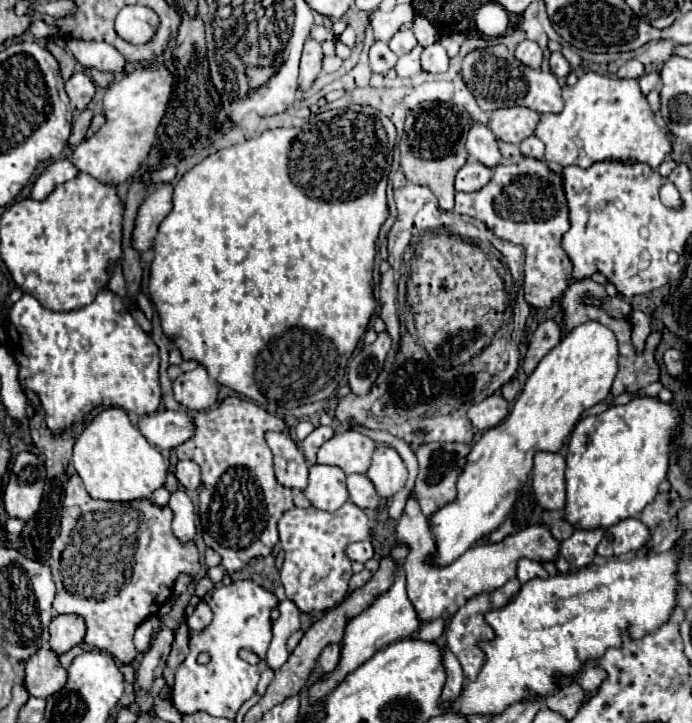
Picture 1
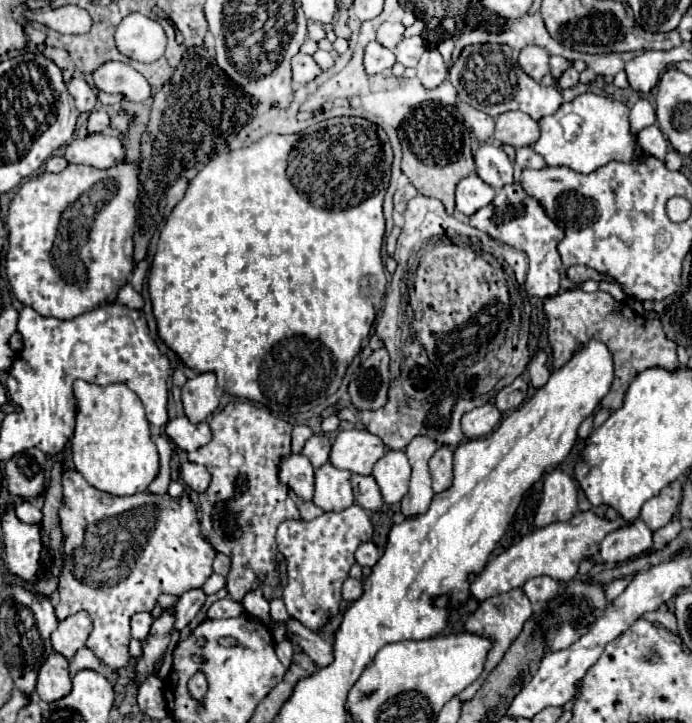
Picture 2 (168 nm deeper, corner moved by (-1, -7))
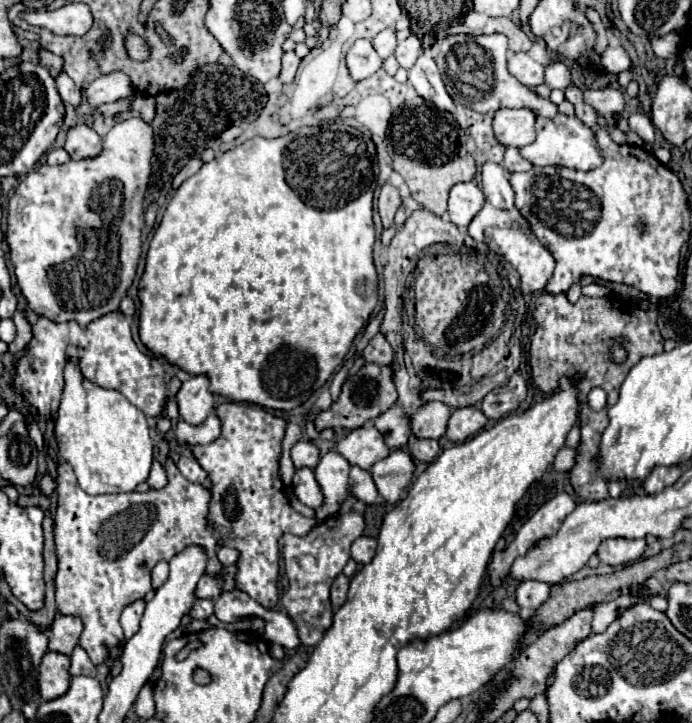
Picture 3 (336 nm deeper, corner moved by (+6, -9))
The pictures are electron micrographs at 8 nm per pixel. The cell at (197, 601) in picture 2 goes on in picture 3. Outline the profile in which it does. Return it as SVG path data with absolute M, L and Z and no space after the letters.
M202 576L198 580L198 586L196 586L196 598L218 598L222 594L222 584L220 584L220 576L212 578L212 576Z

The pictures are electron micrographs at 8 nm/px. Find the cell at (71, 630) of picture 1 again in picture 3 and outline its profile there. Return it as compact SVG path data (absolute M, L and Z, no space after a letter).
M58 614L50 626L50 642L48 650L60 652L70 656L72 650L78 646L80 634L84 630L84 624L78 616L62 616Z

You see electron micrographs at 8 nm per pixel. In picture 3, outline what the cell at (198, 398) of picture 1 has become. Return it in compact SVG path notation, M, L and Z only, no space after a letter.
M192 376L182 382L176 402L180 408L180 418L188 424L202 424L214 410L214 396L208 390L208 376Z

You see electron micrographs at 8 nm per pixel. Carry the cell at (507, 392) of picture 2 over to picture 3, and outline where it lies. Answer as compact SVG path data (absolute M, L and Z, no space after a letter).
M516 372L506 386L500 386L500 388L494 388L492 392L488 392L488 396L484 396L480 408L490 420L500 420L506 414L514 412L524 400L526 400L526 382Z

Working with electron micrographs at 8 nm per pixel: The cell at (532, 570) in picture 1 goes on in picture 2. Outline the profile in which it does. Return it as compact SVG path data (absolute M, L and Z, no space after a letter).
M537 576L527 580L523 590L533 604L545 604L559 594L559 582L549 576Z

